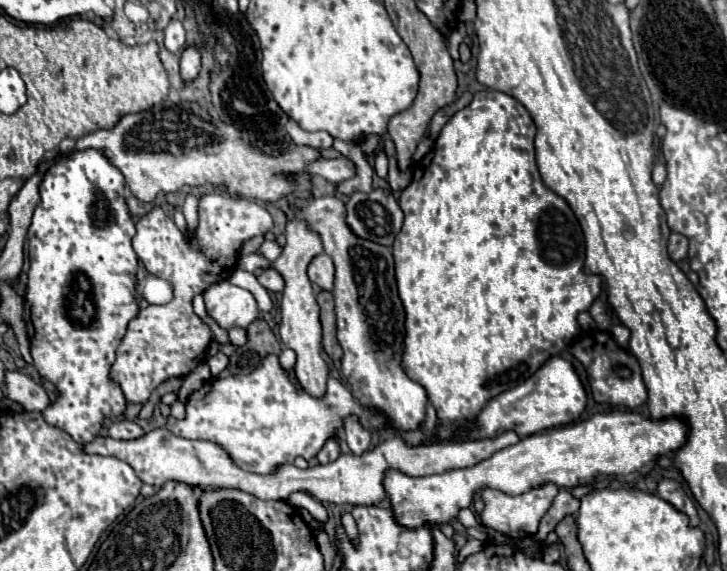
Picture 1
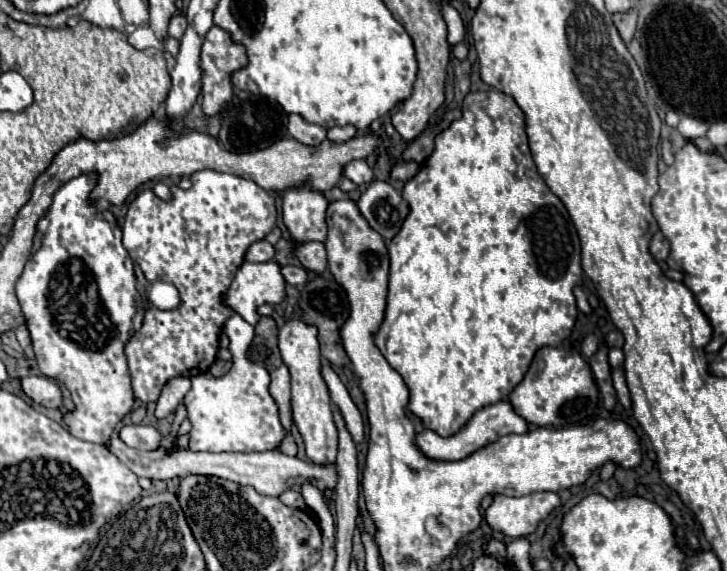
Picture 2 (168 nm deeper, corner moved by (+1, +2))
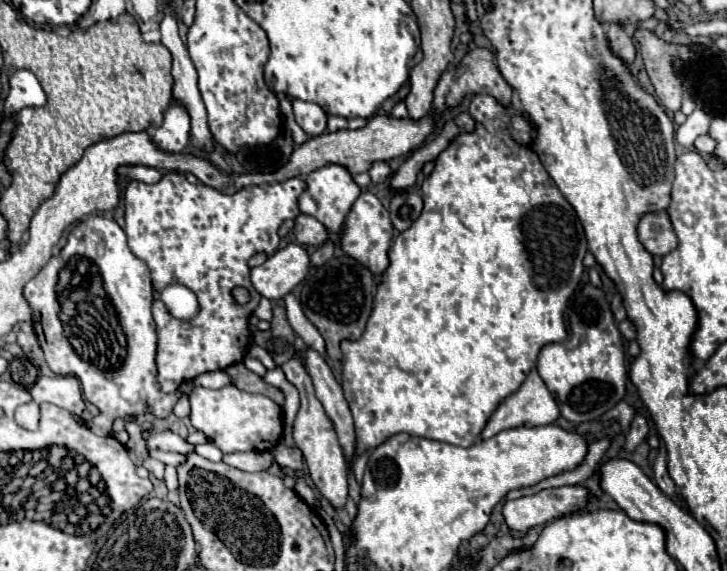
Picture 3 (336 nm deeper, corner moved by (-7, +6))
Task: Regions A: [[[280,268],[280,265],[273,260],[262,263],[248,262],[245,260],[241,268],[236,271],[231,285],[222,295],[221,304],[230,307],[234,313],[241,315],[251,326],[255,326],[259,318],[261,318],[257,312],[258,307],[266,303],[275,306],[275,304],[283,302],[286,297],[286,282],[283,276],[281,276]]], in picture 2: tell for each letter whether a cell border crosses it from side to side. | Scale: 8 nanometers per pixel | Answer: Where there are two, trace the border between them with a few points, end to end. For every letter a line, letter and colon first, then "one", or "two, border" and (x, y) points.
A: one

